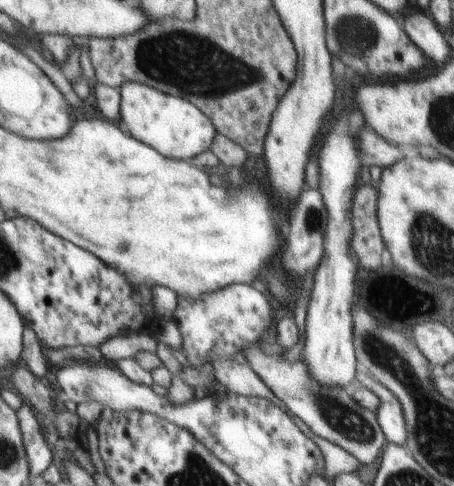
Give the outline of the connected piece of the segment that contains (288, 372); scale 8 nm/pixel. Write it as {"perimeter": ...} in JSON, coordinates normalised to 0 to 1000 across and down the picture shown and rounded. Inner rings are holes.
{"perimeter":[[[566,704],[531,722],[544,751],[575,786],[626,831],[639,852],[661,870],[672,870],[685,897],[705,897],[740,914],[780,938],[793,955],[817,955],[844,918],[841,885],[824,848],[789,833],[773,813],[747,796],[714,796],[692,784],[663,741],[626,745],[615,730],[586,733],[566,714]]]}

